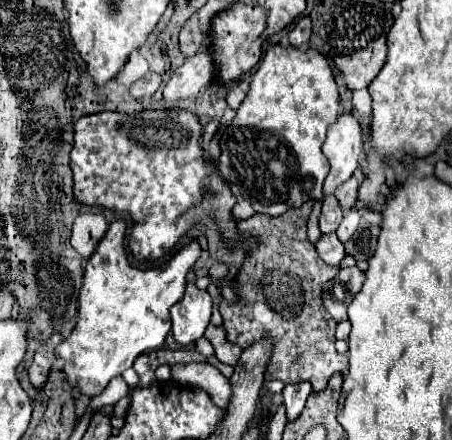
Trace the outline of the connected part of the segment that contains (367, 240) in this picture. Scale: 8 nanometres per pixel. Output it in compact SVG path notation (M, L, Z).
M359 226L359 230L355 232L355 238L351 238L351 242L343 244L345 254L353 256L357 262L371 258L371 254L375 252L377 236L379 236L379 226L365 226L365 228Z

